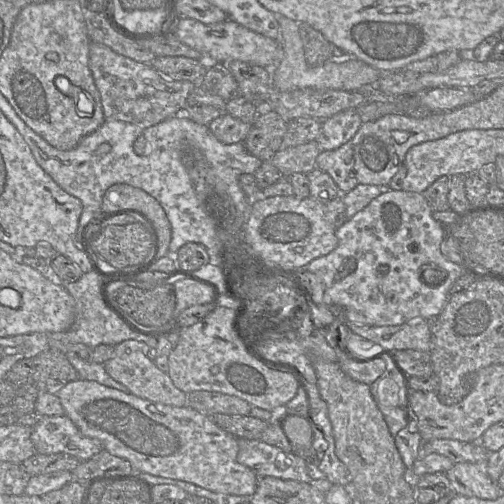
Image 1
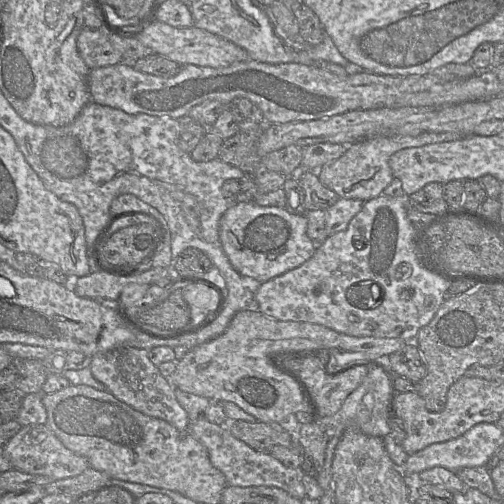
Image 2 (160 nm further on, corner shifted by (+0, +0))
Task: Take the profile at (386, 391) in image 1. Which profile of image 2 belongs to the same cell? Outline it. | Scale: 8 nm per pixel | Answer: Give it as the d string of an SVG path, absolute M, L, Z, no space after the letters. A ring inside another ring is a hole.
M378 362L369 364L368 374L362 383L347 396L335 414L329 417L317 417L314 414L314 422L328 436L328 444L325 450L326 465L322 466L322 469L316 477L324 493L332 493L332 469L330 470L330 460L332 460L332 463L336 446L346 431L358 431L368 436L381 438L391 432L391 390L389 379L384 370L377 364Z

